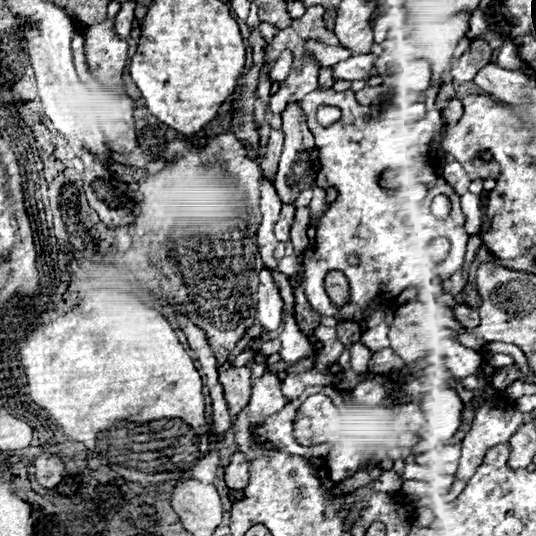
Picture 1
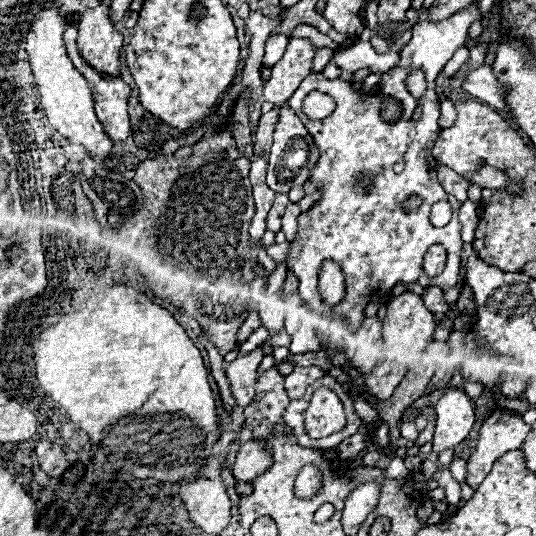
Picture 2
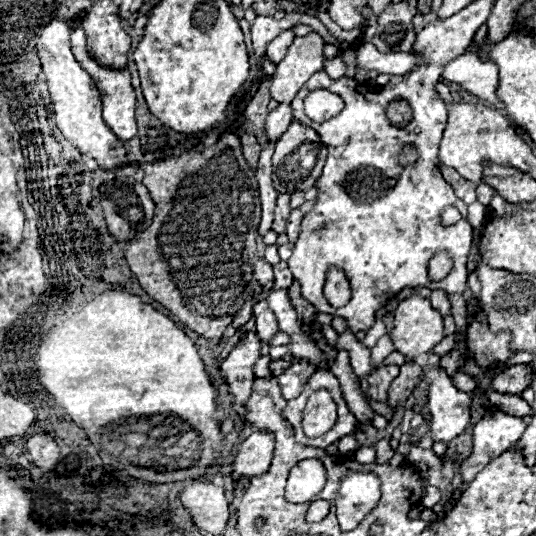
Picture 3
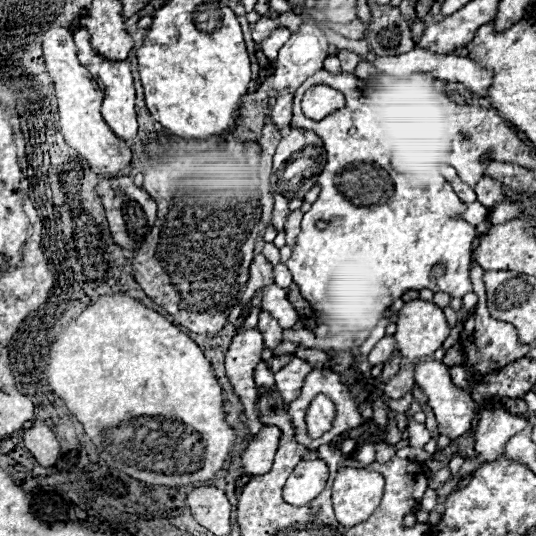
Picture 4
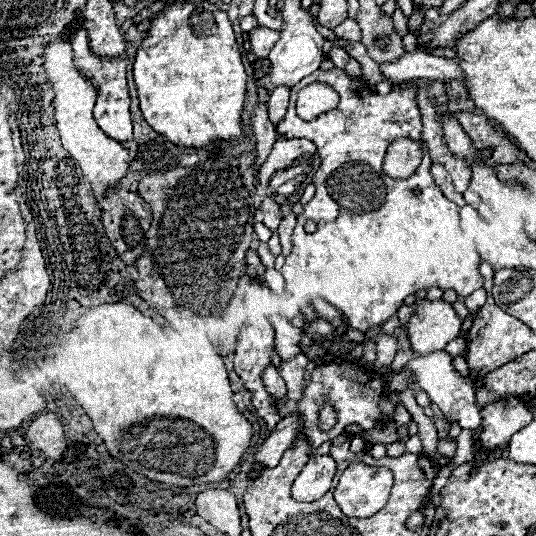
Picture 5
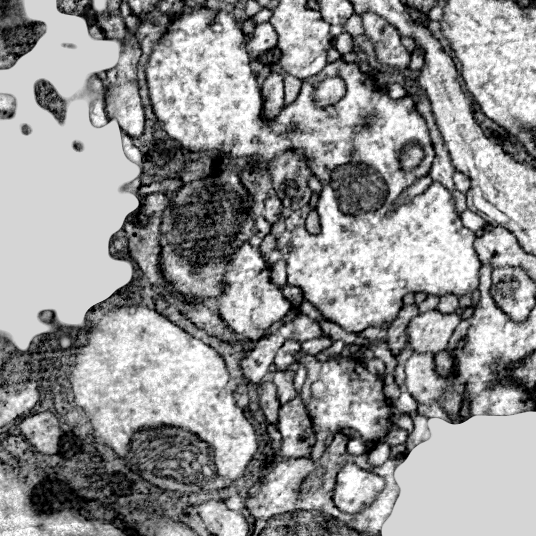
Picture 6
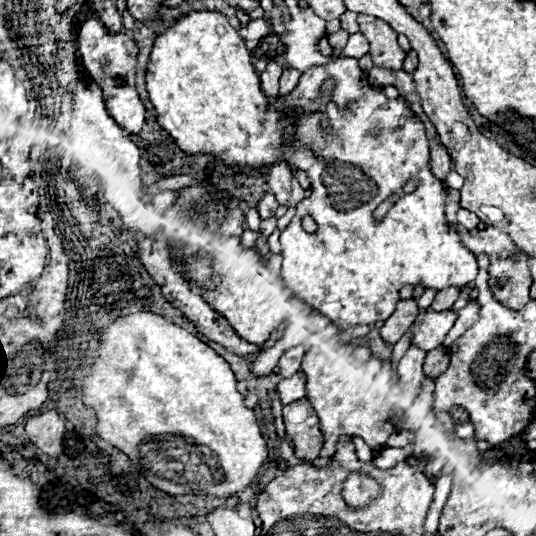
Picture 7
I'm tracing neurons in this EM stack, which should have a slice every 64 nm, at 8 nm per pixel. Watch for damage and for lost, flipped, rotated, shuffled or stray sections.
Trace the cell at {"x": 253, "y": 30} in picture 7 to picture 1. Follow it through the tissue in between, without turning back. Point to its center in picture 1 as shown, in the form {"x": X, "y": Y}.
{"x": 284, "y": 64}

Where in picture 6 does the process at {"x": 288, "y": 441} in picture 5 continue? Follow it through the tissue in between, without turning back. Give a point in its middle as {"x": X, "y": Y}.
{"x": 298, "y": 436}

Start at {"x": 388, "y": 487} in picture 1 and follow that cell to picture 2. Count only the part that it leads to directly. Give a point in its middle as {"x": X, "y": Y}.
{"x": 397, "y": 470}

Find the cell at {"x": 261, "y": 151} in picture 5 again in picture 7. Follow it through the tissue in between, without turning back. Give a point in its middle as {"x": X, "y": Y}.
{"x": 270, "y": 79}

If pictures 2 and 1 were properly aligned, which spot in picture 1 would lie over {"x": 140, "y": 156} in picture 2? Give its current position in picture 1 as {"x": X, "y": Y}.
{"x": 148, "y": 165}

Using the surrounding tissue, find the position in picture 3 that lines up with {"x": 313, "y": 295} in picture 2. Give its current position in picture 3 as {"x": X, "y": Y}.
{"x": 319, "y": 296}

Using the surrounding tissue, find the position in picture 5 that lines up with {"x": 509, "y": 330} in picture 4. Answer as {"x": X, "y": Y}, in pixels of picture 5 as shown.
{"x": 516, "y": 327}

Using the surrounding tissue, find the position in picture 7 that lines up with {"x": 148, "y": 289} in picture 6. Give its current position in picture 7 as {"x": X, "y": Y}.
{"x": 153, "y": 292}

